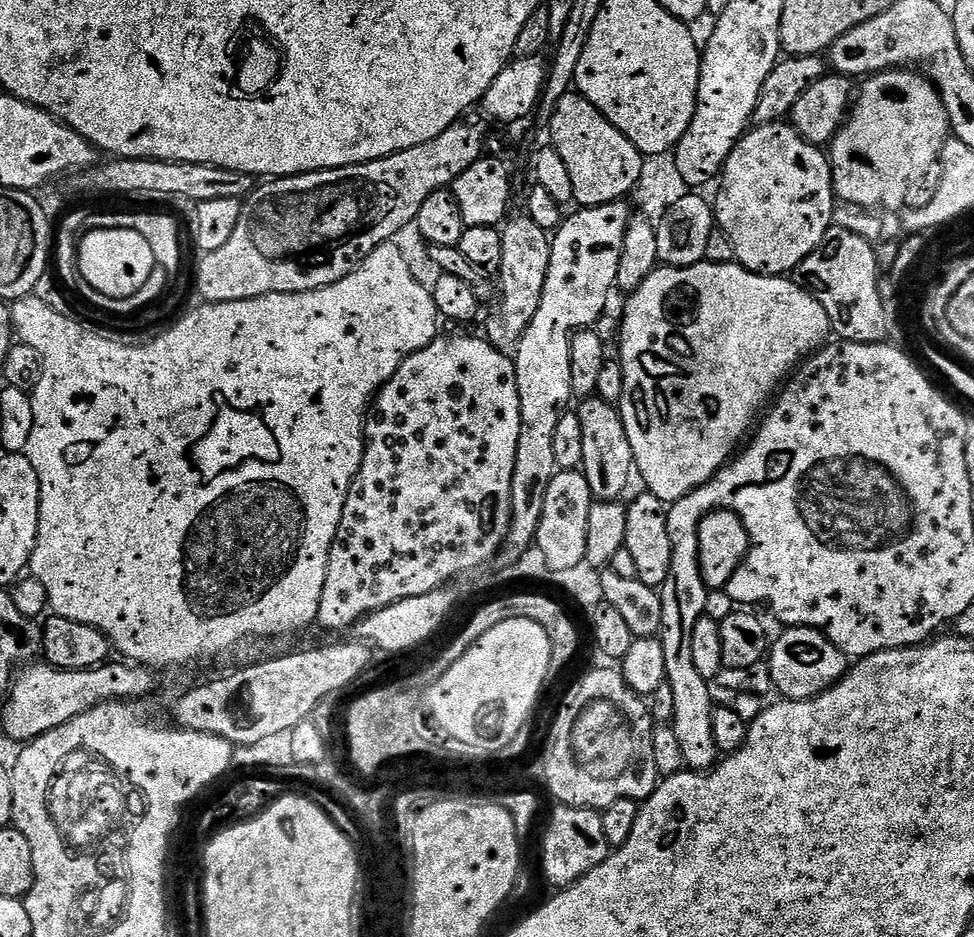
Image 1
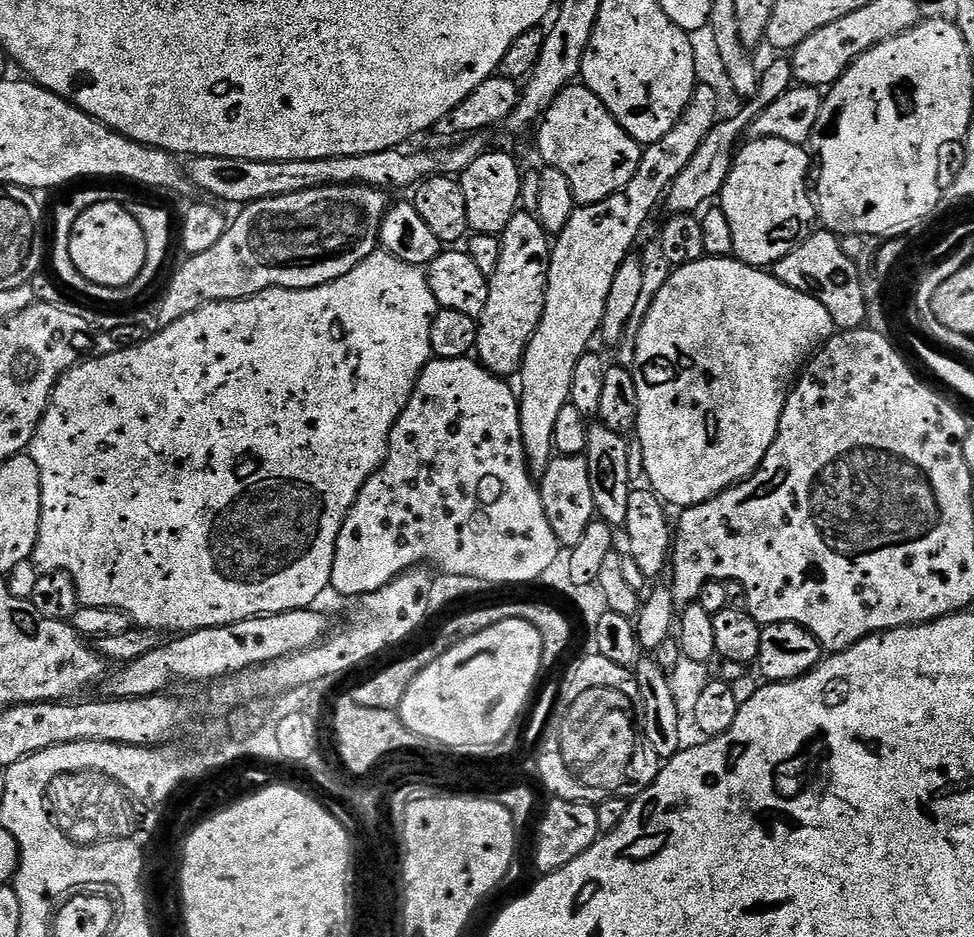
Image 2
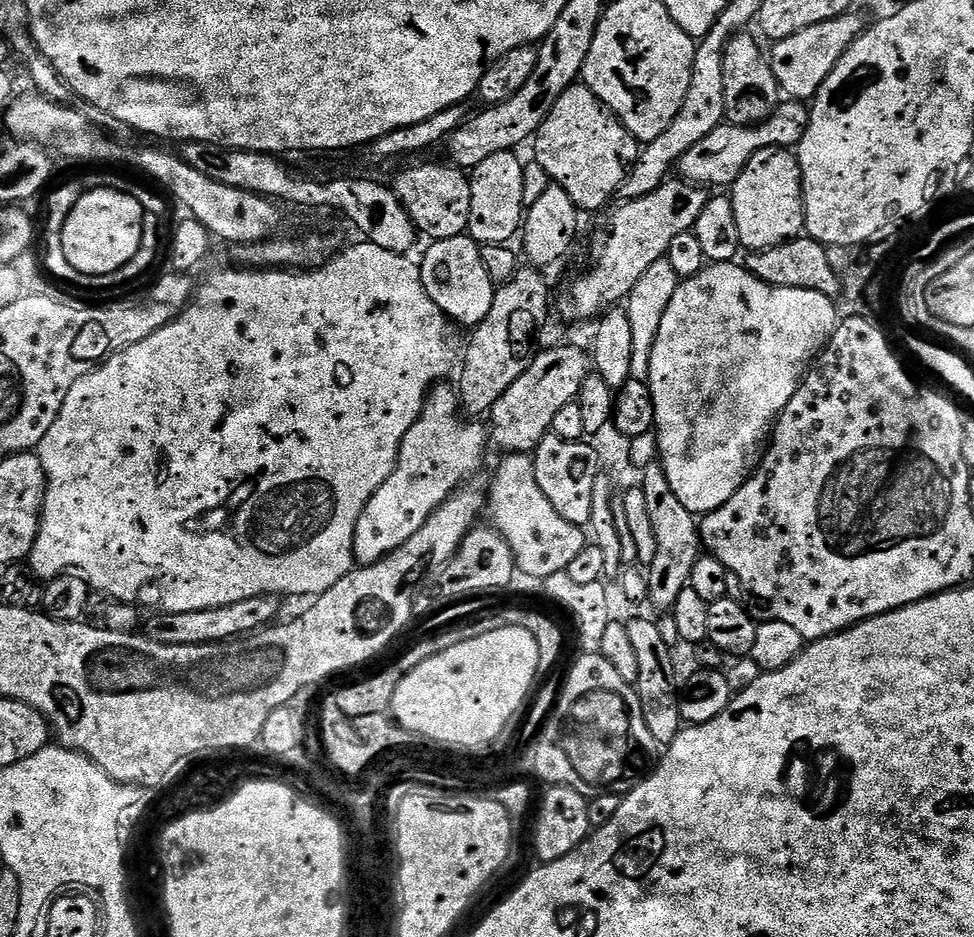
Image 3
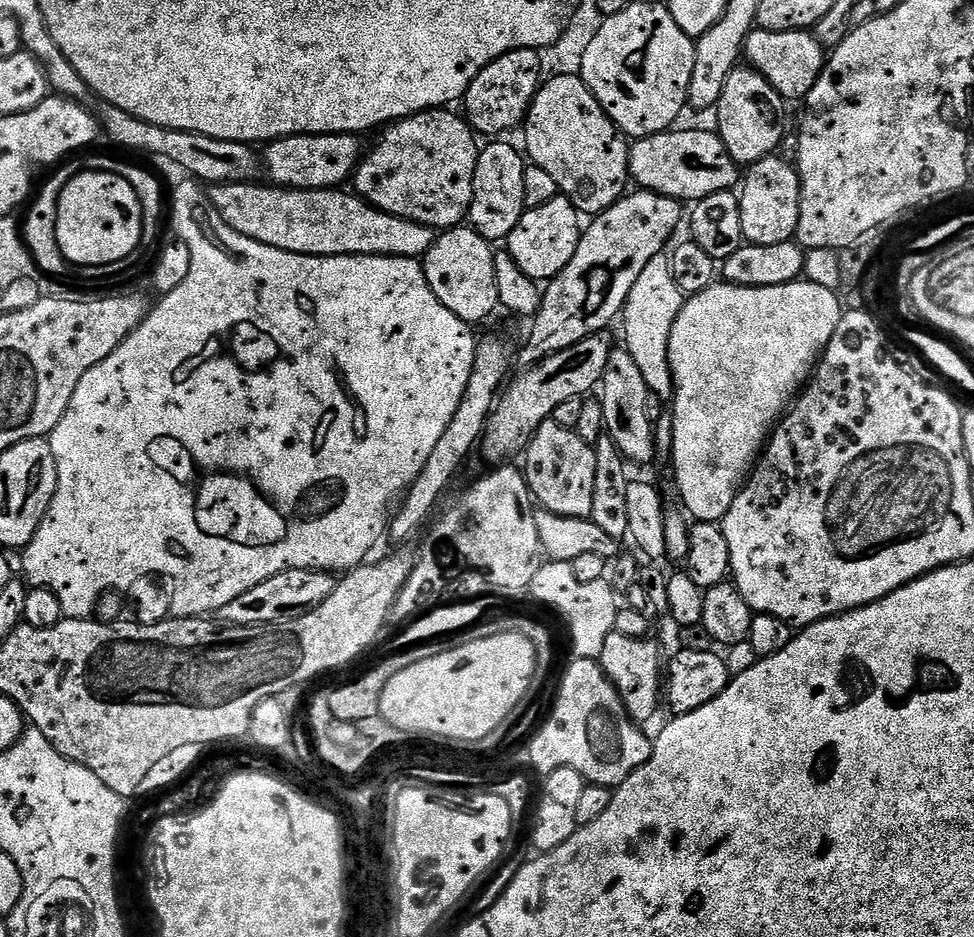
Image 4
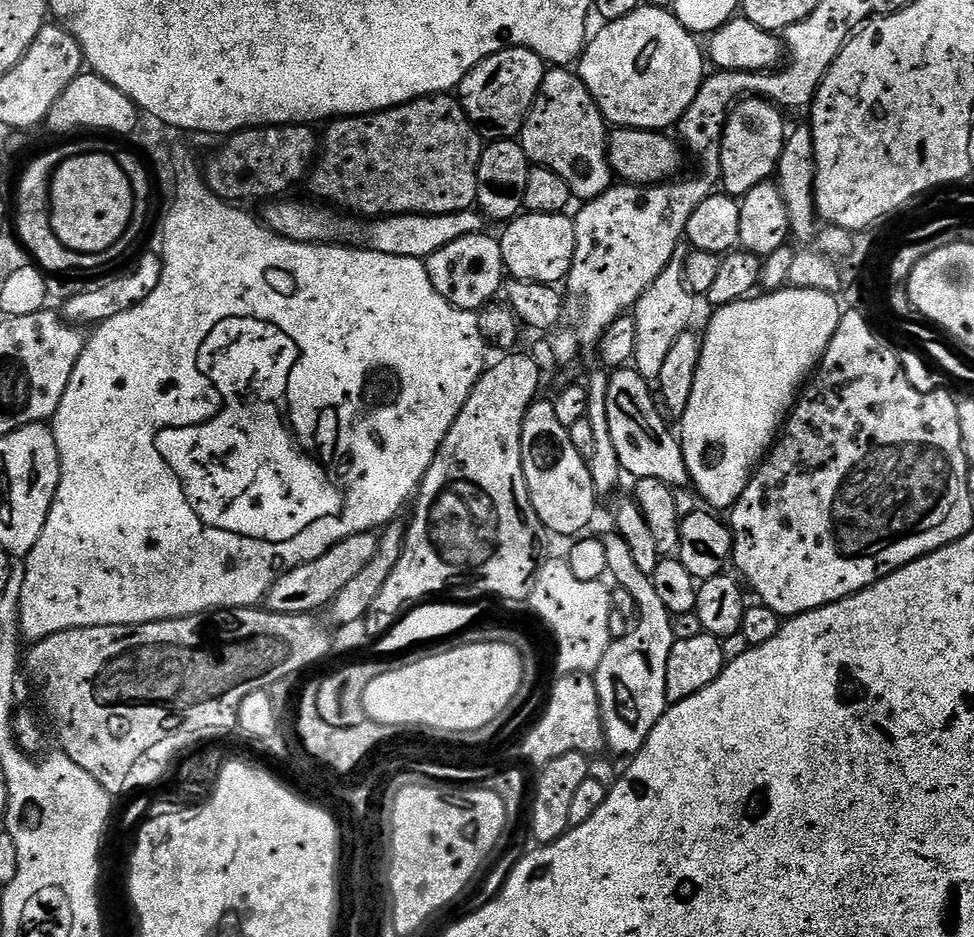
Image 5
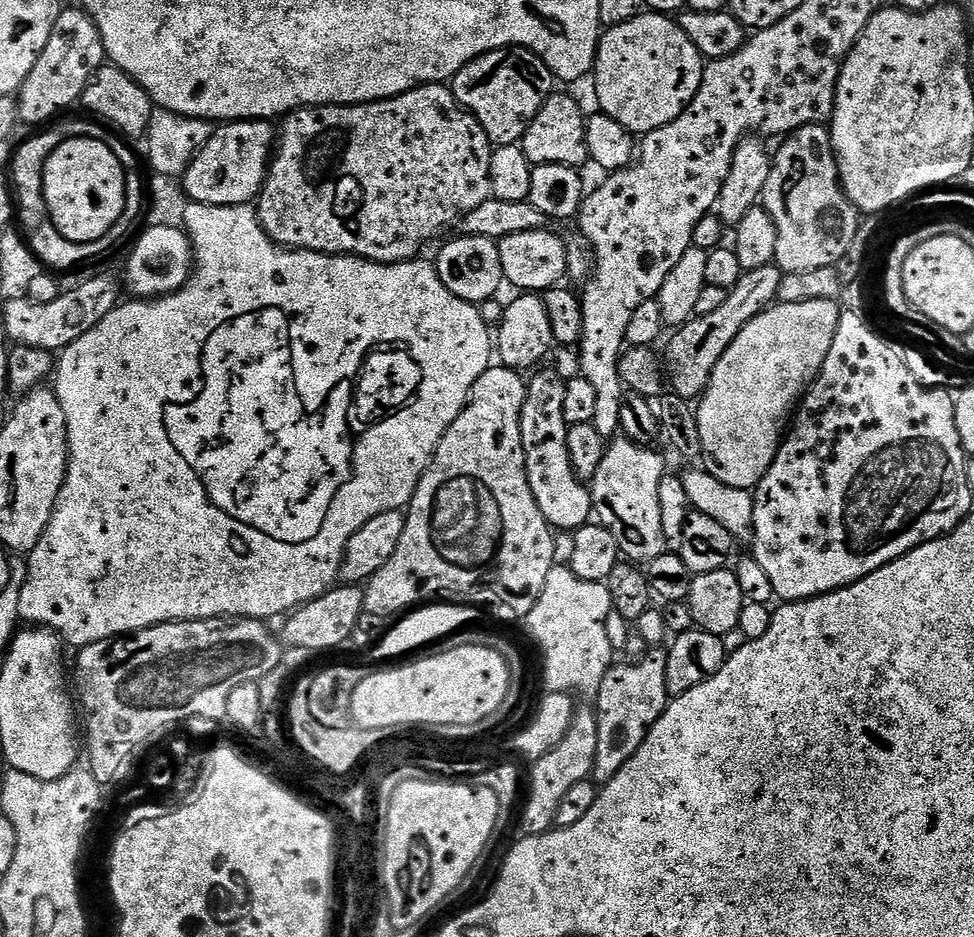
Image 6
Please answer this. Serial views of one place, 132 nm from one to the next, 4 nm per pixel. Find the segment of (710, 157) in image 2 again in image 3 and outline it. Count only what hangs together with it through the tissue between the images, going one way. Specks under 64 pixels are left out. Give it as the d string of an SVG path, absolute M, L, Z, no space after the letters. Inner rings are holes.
M669 178L664 185L650 194L637 200L621 203L621 208L608 220L608 225L592 240L592 265L588 272L576 276L569 286L568 292L560 296L560 312L568 320L592 320L609 312L621 302L627 301L630 290L634 290L634 282L654 266L654 262L665 259L670 250L670 242L683 232L695 229L698 214L702 214L702 206L706 206L710 192L707 187L698 184L689 184L683 178Z

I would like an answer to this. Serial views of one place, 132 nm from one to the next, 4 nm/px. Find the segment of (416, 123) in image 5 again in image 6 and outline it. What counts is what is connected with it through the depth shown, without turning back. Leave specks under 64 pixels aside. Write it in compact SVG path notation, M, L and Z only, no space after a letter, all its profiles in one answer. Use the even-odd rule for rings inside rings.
M447 83L421 84L419 88L398 94L389 100L375 100L369 104L325 104L318 108L300 108L283 117L278 128L278 139L268 166L268 176L254 207L264 232L276 244L305 252L327 252L329 256L361 256L363 260L375 260L378 264L401 264L403 260L415 260L421 255L424 244L436 236L439 228L455 225L470 210L493 199L490 186L490 158L494 145L486 130L472 117L467 108L456 101Z

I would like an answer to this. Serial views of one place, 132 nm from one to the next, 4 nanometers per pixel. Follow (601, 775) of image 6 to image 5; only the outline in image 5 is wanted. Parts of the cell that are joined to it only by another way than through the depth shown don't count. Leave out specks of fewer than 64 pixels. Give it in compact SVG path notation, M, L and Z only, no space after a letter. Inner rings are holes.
M619 534L611 535L603 537L606 546L606 562L608 563L607 575L609 577L613 576L616 579L614 580L615 583L624 587L634 598L638 619L634 626L629 627L626 635L613 640L608 645L606 654L602 654L602 662L598 662L594 679L598 702L600 703L600 717L604 723L604 742L607 751L609 753L612 751L616 756L631 758L640 751L640 747L646 742L650 730L654 730L654 726L670 707L666 698L666 662L670 662L670 650L677 641L674 632L671 630L673 615L666 610L659 594L654 591L654 582L651 576L643 573L638 566L638 562L634 562L634 554L630 554L630 546L626 546L623 538Z

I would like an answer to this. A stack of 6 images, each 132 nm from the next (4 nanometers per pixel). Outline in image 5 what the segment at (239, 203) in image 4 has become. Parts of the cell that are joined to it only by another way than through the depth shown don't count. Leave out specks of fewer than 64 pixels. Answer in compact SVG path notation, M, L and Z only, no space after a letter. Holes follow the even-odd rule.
M288 198L269 203L269 208L262 215L263 223L280 236L303 244L343 244L365 248L378 254L394 254L394 258L418 258L427 261L428 257L442 250L442 246L450 246L450 242L458 242L458 238L484 232L486 228L485 217L476 210L433 216L411 212L405 216L382 216L363 220L320 202L303 204L300 200L284 199Z

